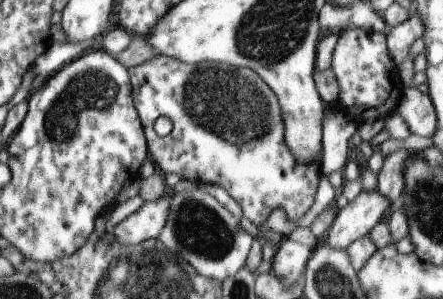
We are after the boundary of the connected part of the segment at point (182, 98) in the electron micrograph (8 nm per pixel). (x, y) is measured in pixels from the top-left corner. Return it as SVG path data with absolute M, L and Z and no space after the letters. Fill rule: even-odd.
M161 54L128 71L133 103L145 134L148 155L163 175L174 173L190 182L211 183L224 188L238 202L244 217L259 227L276 209L294 222L314 207L322 177L321 163L304 164L294 158L285 143L285 122L276 95L258 73L246 67L236 68L219 62L191 65ZM159 117L167 117L174 126L166 137L160 137L154 131Z

